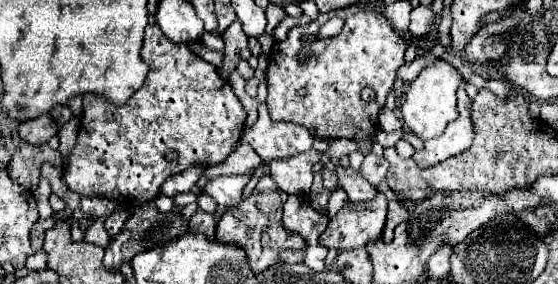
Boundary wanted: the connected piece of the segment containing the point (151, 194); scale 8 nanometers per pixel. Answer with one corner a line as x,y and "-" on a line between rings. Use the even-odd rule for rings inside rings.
156,23
146,27
142,59
150,65
150,71
144,85
124,105
116,107
102,97
84,95
84,115
80,121
78,139
64,165
64,185
70,191
88,197
110,197
124,209
136,209
136,205
152,201
158,197
160,187
168,177
178,175
188,167
210,167
226,161
240,141
246,119
246,109
234,95
230,83
220,77
218,69
194,55
186,45
172,43
164,37
-
168,153
176,153
176,159
168,161

